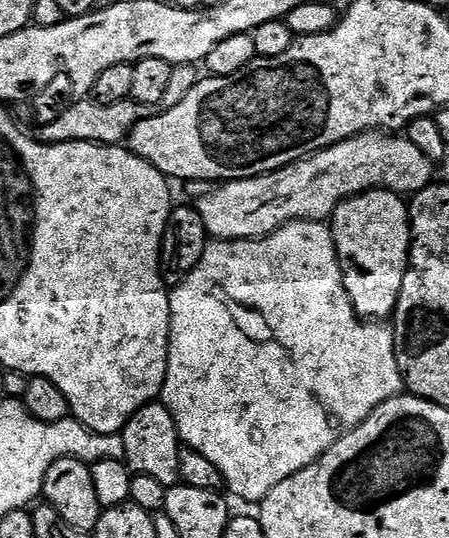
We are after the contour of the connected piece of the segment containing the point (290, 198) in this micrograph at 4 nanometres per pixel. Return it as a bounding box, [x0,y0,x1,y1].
[197,131,433,241]

